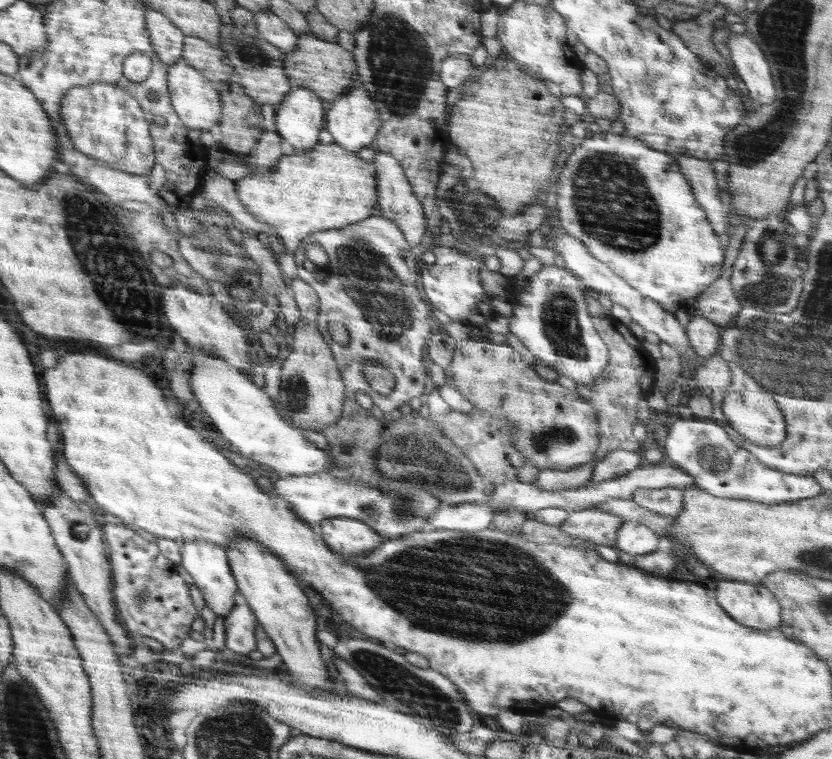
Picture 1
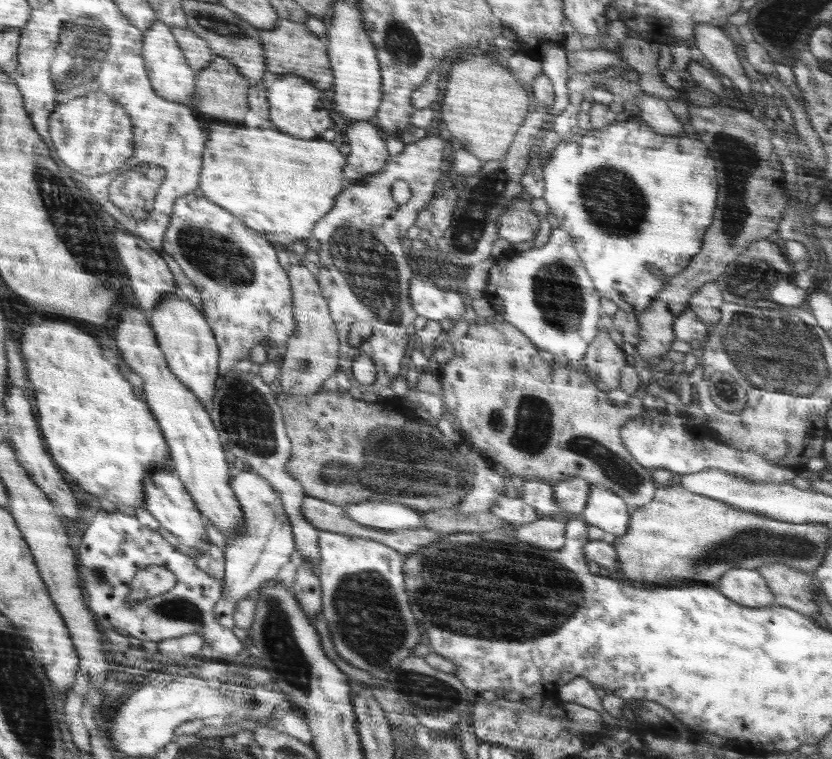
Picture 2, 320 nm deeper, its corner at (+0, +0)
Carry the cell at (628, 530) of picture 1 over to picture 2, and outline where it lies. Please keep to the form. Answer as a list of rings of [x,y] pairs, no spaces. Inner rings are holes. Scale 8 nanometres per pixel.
[[[589,484],[588,500],[581,513],[588,525],[605,530],[607,538],[622,538],[627,533],[631,515],[628,505],[598,484]]]

